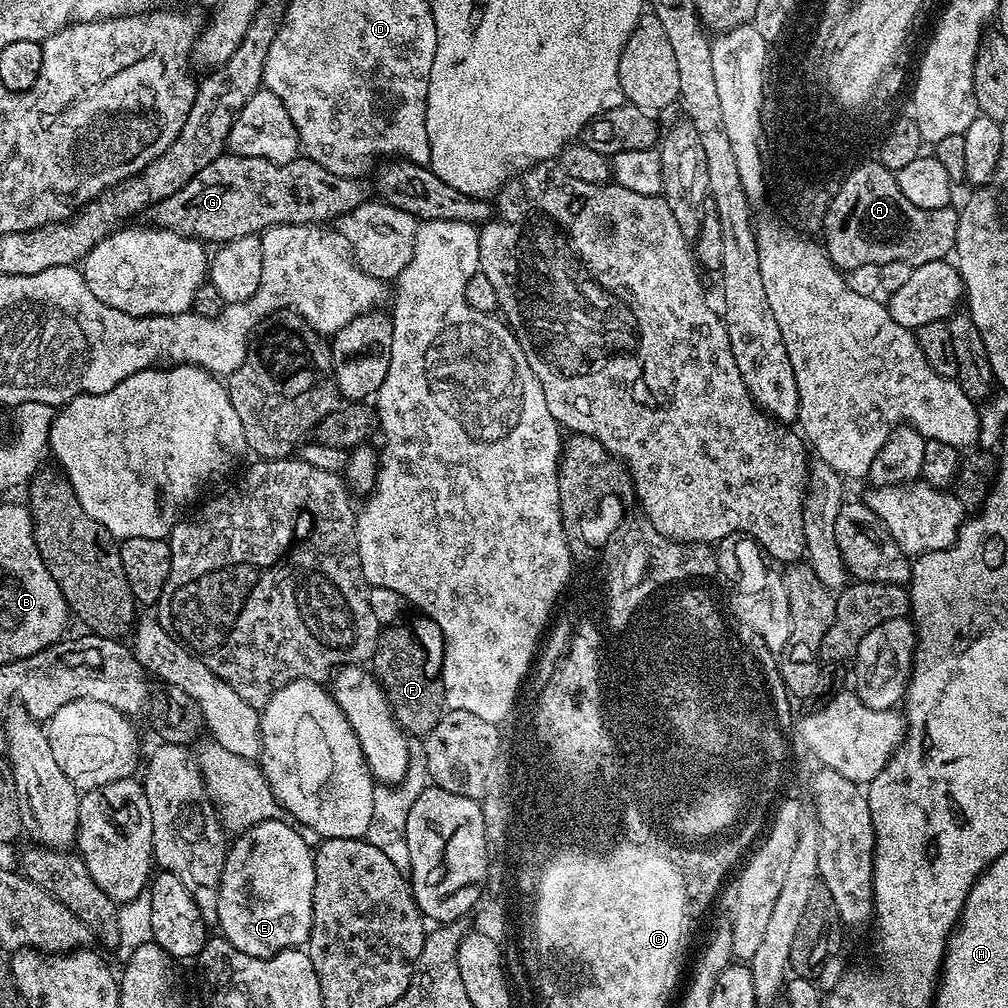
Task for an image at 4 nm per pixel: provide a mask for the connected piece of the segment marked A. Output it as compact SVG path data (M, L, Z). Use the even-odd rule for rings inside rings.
M860 162L855 167L848 172L851 179L844 180L844 191L833 204L832 214L828 217L828 237L822 241L837 268L847 270L886 262L906 262L915 266L953 255L960 217L955 207L926 210L926 214L910 210L910 198L898 190L893 169L879 162ZM900 218L902 230L920 236L896 236L900 234Z

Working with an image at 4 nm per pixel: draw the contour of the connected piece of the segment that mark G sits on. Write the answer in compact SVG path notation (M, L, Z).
M225 154L198 170L182 190L151 205L151 223L157 229L219 246L227 240L263 233L265 228L278 224L335 221L365 203L364 188L358 181L334 174L307 158L275 164L266 158Z

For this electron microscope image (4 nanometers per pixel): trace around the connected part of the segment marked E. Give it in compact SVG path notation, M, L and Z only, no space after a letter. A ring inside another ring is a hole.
M287 819L267 820L239 833L228 849L224 873L220 879L218 928L224 939L251 956L273 956L287 948L307 945L312 929L316 861L313 849L308 849L307 842L295 830ZM266 870L280 870L274 872L280 876L280 880L274 884L276 888L266 892L270 896L268 902L262 902L258 900L256 888L254 892L248 892L248 884L256 886L258 878Z

